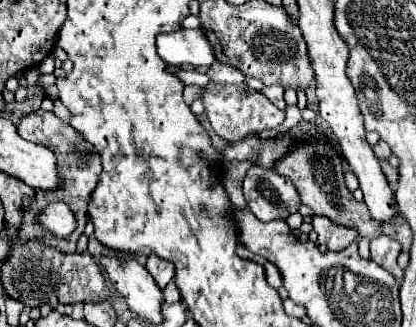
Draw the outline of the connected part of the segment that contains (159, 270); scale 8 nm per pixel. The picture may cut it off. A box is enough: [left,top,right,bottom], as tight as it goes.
[145,255,175,289]

